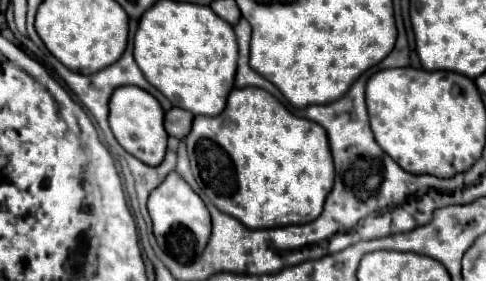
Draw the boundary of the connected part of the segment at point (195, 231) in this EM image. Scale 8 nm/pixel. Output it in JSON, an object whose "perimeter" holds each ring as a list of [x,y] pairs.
{"perimeter":[[[171,172],[165,182],[151,192],[147,208],[153,220],[153,234],[167,254],[181,264],[189,264],[201,256],[211,236],[211,216],[199,194],[195,194],[177,172]]]}

